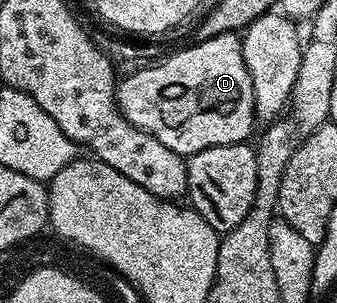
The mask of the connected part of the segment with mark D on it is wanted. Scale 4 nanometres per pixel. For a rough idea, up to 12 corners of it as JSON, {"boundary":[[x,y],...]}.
{"boundary":[[235,31],[119,81],[131,124],[185,158],[258,121]]}

